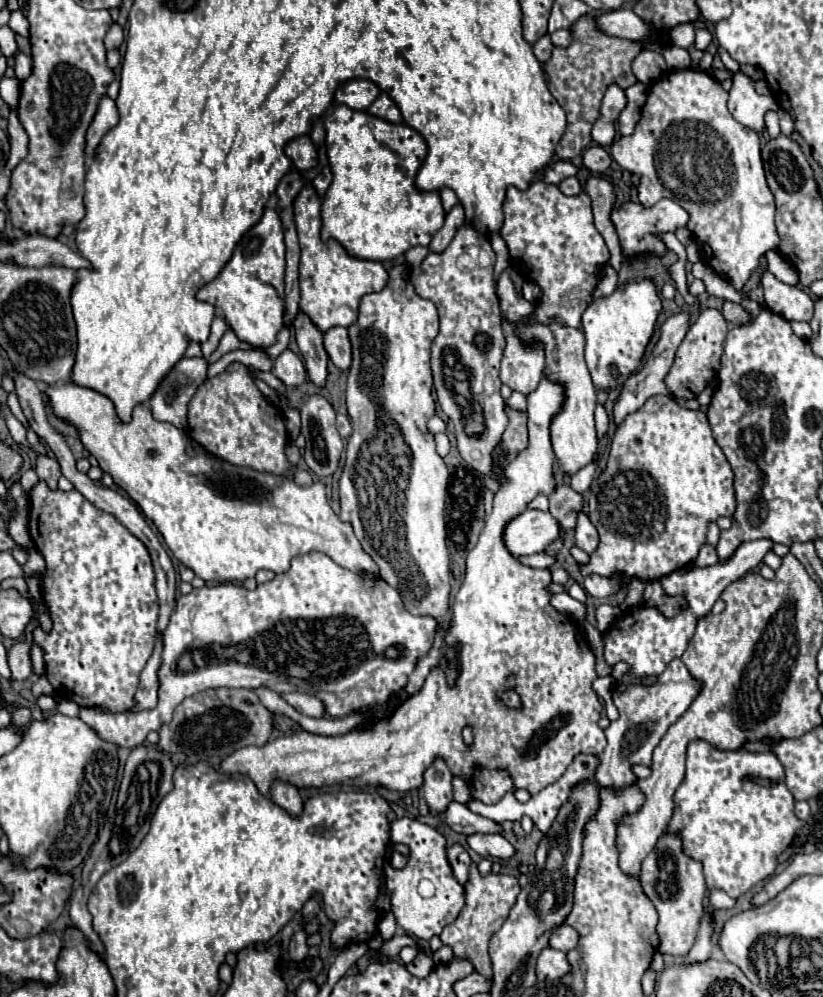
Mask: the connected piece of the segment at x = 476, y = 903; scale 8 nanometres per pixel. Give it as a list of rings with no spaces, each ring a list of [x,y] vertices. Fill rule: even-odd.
[[[472,862],[470,876],[468,876],[468,882],[464,884],[464,890],[466,890],[466,908],[456,918],[456,922],[446,926],[446,930],[440,934],[440,940],[442,940],[442,944],[446,944],[454,950],[454,958],[468,958],[472,962],[474,970],[478,974],[482,974],[486,980],[490,980],[492,964],[490,964],[490,956],[488,956],[488,940],[508,918],[508,912],[520,892],[520,884],[518,884],[518,878],[508,876],[508,874],[490,872],[486,876],[482,876],[476,868],[476,862]]]

